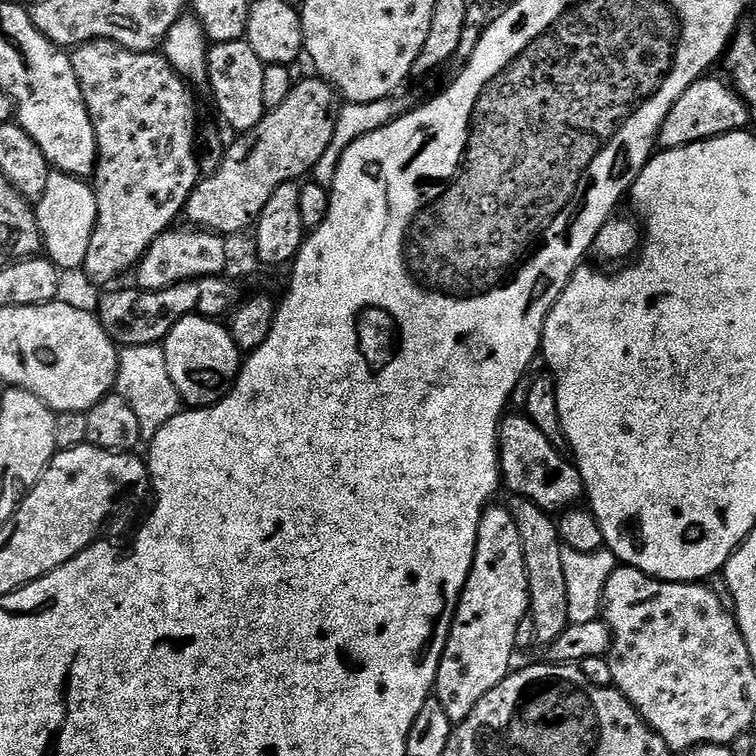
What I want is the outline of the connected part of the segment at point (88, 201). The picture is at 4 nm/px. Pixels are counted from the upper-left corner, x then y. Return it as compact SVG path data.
M55 170L49 171L46 178L46 194L42 194L42 198L35 201L34 211L47 259L61 270L83 269L86 250L90 250L90 238L94 234L98 218L93 185L84 178L67 176L64 172Z

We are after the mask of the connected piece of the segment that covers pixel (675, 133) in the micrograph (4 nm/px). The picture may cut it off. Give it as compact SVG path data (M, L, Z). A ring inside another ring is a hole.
M705 74L694 81L670 106L670 114L666 114L666 122L662 122L658 144L661 149L681 148L694 142L709 140L715 136L724 136L728 132L739 132L747 129L750 113L744 105L744 99L731 87L727 79Z

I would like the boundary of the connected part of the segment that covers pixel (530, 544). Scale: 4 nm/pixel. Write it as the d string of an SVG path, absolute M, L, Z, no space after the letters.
M512 496L510 502L510 511L518 526L518 534L522 538L522 554L528 575L528 619L534 622L536 644L547 646L553 644L558 634L562 634L569 624L569 601L565 573L562 570L563 547L560 543L560 530L557 521L534 502L521 496Z

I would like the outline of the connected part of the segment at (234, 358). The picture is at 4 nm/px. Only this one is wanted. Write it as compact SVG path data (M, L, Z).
M187 316L162 341L166 370L178 386L181 401L189 409L208 408L230 391L240 373L242 353L223 323L207 316Z

